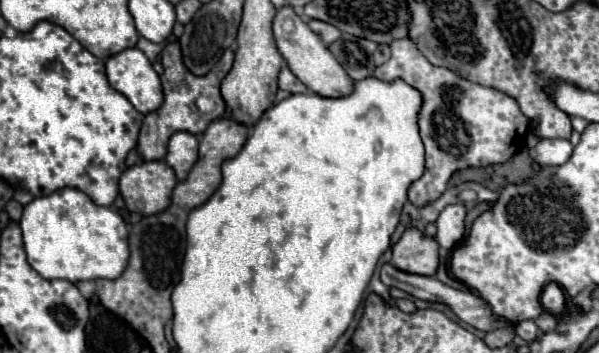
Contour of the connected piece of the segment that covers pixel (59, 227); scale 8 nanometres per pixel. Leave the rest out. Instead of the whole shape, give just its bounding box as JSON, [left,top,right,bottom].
[20,188,130,280]

